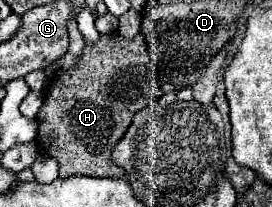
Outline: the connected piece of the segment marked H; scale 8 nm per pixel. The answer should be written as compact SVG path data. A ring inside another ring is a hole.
M138 33L134 39L124 39L122 35L112 39L110 35L100 35L96 45L86 45L80 63L54 79L50 95L44 97L44 105L36 117L38 137L36 145L44 157L54 157L60 163L60 177L88 175L88 177L122 177L124 171L112 161L114 145L124 137L132 123L132 115L142 111L148 103L162 95L150 51L146 47L146 37Z

